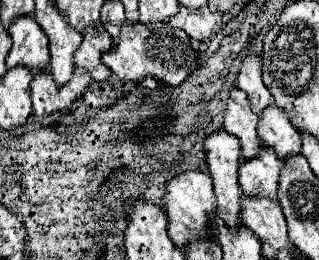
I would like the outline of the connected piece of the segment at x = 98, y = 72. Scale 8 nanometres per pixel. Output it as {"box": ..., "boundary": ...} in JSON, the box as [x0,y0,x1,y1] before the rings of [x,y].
{"box":[75,29,113,81],"boundary":[[[91,29],[83,33],[83,43],[81,47],[75,51],[75,67],[83,67],[89,71],[89,75],[95,81],[107,81],[113,73],[109,71],[109,67],[103,65],[101,55],[111,51],[113,41],[109,37],[109,33],[105,29]]]}

